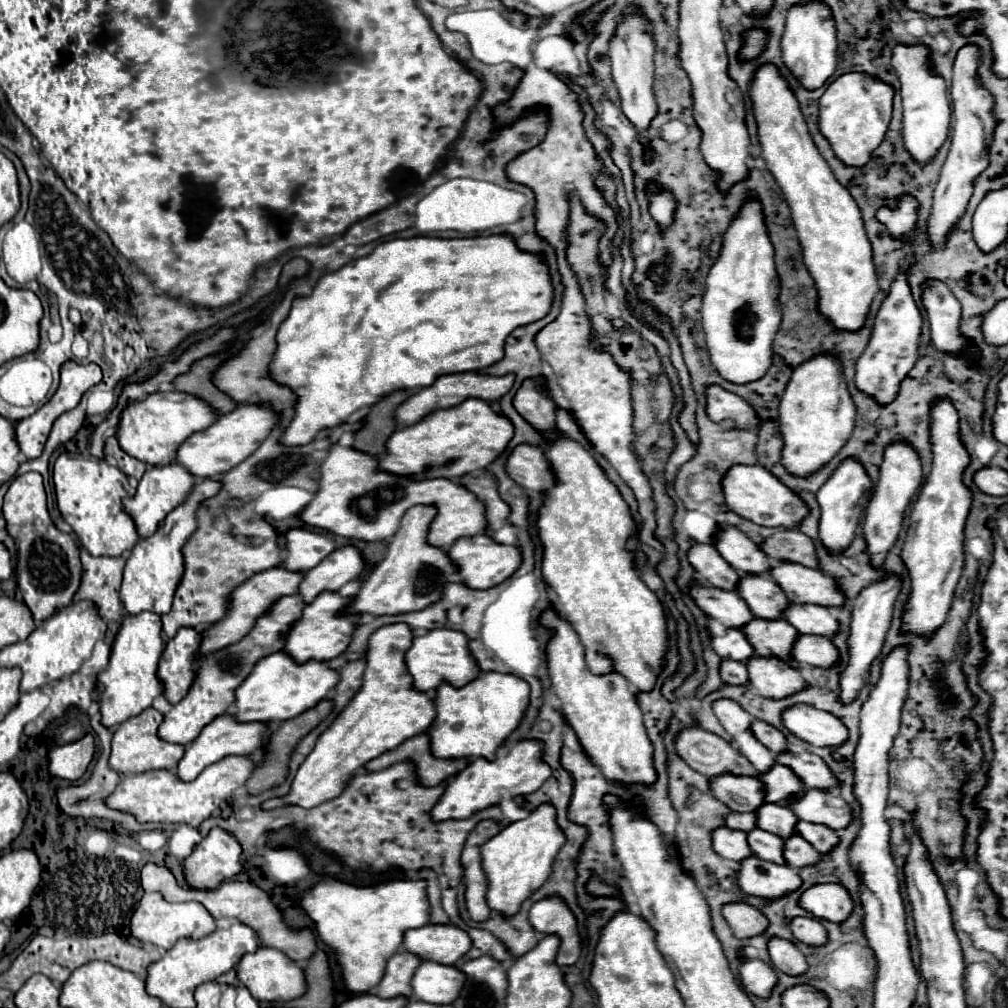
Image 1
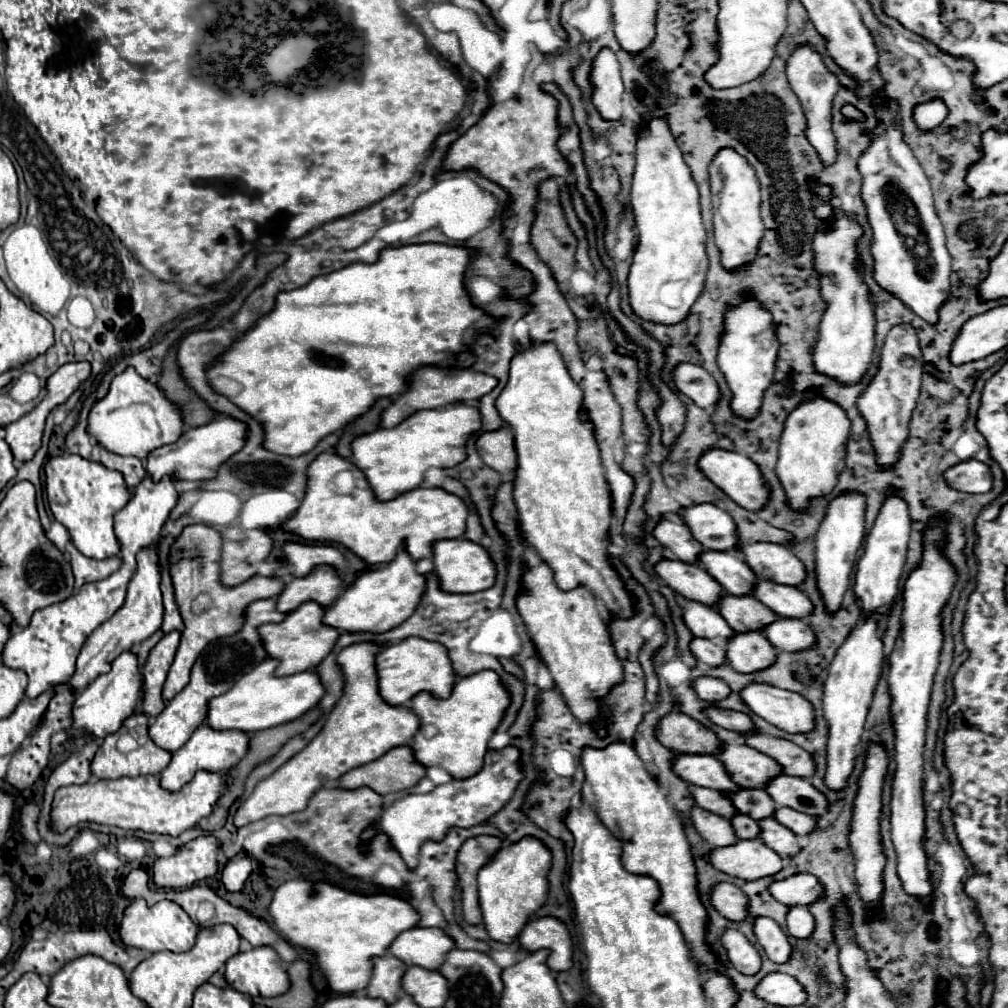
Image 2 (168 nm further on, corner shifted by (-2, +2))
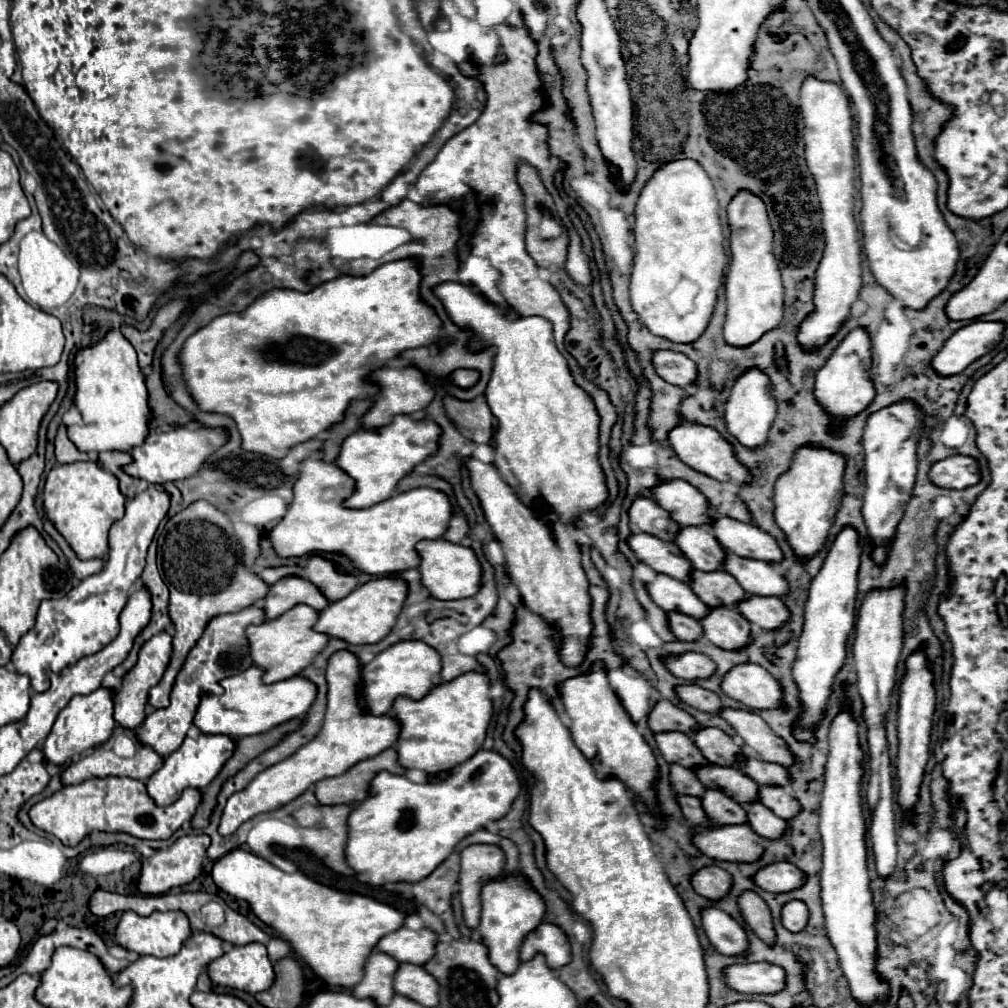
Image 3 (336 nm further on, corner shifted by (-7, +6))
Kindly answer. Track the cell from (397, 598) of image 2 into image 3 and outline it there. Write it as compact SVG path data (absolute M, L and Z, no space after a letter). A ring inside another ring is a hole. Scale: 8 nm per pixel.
M396 575L370 579L368 583L358 585L344 599L332 601L320 613L320 619L314 625L314 631L326 633L330 637L344 639L344 641L354 643L354 645L378 643L380 639L384 639L392 631L392 627L396 623L396 617L402 611L402 605L406 601L406 595L408 595L408 583L404 579L400 579L400 577L396 577Z

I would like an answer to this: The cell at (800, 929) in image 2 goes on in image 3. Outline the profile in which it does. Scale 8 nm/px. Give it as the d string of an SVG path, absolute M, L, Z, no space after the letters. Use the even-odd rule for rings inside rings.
M788 901L782 907L782 925L792 933L800 933L808 925L808 907L800 901Z

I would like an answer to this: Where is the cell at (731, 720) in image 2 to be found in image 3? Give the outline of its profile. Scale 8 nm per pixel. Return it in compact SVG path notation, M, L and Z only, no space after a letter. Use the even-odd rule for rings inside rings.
M682 685L682 687L676 687L676 693L678 693L680 701L684 701L686 705L690 705L690 707L694 707L698 711L718 713L720 707L724 707L716 693L706 691L700 685Z

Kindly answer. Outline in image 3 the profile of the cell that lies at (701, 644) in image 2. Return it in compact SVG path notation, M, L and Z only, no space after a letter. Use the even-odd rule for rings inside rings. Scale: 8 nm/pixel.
M668 613L670 617L670 629L680 641L696 641L702 637L704 631L700 631L700 623L688 615L682 613Z

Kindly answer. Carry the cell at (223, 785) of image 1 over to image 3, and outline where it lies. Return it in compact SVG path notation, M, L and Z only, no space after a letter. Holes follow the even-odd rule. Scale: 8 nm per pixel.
M94 777L94 779L86 779L78 785L66 785L58 793L54 793L52 797L36 803L30 809L30 819L38 829L56 835L64 845L76 845L80 839L84 839L94 829L96 831L124 831L124 833L130 833L130 835L140 837L140 839L168 839L168 837L172 837L172 833L176 829L182 827L184 821L192 819L192 815L200 807L200 801L202 801L202 793L192 791L192 787L190 787L188 791L184 791L180 795L180 799L176 803L160 807L148 795L146 783L142 783L138 779L130 779L130 777L102 777L102 779L98 779L98 777Z

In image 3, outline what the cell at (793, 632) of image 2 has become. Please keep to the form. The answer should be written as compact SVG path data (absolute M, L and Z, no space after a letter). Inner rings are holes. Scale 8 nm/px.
M748 597L738 603L738 611L752 623L764 631L772 631L772 627L780 627L780 623L788 623L788 607L778 597Z

